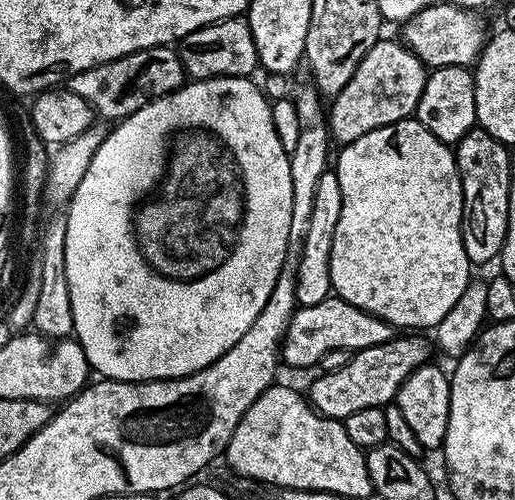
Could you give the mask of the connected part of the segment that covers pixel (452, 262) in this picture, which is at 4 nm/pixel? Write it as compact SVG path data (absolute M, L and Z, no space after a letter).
M417 118L401 119L392 125L384 125L380 129L372 129L372 133L364 133L356 141L345 144L342 151L336 155L336 170L340 181L340 221L336 221L336 237L332 237L332 257L330 258L330 285L337 298L348 301L348 305L356 305L356 309L364 309L376 317L380 317L395 329L418 329L426 327L432 329L440 321L444 321L448 309L460 301L460 293L472 282L472 264L468 254L464 251L462 240L462 183L458 172L455 152L445 143L441 143L436 136L428 133L424 125Z

